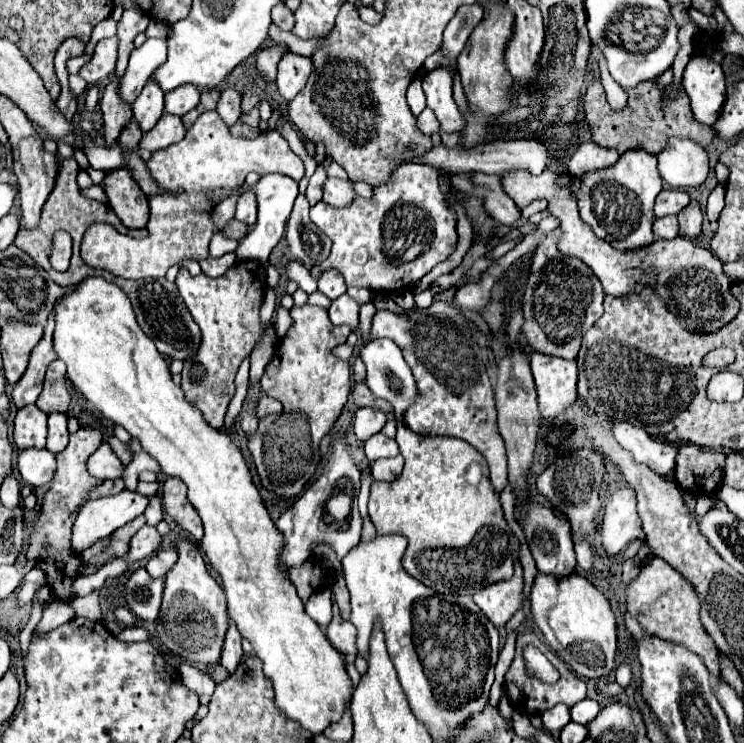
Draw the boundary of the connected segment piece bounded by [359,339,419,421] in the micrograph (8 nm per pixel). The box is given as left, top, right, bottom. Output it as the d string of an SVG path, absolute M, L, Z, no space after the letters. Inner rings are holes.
M373 339L369 341L363 349L361 349L361 359L367 367L367 385L369 389L375 393L375 397L381 397L381 399L387 399L391 405L393 405L393 413L395 413L395 419L401 421L403 419L403 413L417 401L419 397L419 391L417 391L417 383L415 383L415 377L409 369L409 365L403 361L403 355L401 355L401 349L389 341L389 339Z

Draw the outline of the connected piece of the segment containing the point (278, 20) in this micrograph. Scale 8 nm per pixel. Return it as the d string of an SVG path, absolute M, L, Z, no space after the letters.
M277 5L277 7L273 7L273 13L271 13L271 17L273 17L273 23L279 27L279 29L283 29L283 31L291 31L293 29L293 13L285 7L285 5Z

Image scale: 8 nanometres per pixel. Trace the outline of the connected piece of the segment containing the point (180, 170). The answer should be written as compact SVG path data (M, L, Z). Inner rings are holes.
M205 111L197 117L197 121L191 125L191 129L187 131L185 139L181 139L179 143L169 145L167 149L159 149L157 153L153 153L153 157L147 161L149 173L153 177L153 181L163 189L163 193L151 195L148 197L150 208L150 217L147 223L148 235L145 239L133 239L133 237L125 237L121 233L117 233L115 227L109 227L107 223L93 223L89 225L89 229L83 235L81 241L81 257L87 265L91 267L99 267L105 269L117 277L125 277L125 279L145 279L145 277L165 277L165 273L169 271L169 267L177 265L181 259L205 259L205 251L209 247L209 241L215 233L223 233L229 239L243 239L249 233L249 227L237 219L231 219L229 225L225 227L217 227L213 221L213 201L207 197L207 191L217 191L217 189L225 189L225 191L235 191L239 185L243 185L247 173L255 171L259 175L267 175L267 173L281 173L287 175L295 181L299 181L305 173L303 161L289 149L287 141L281 137L279 131L265 131L261 133L257 139L249 141L249 139L237 139L229 133L229 129L225 127L223 119L219 117L217 111ZM177 187L183 187L185 193L177 195Z

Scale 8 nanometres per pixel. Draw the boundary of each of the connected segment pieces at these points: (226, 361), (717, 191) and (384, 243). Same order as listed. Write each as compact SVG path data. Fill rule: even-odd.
M241 261L235 263L219 279L211 279L205 275L191 277L185 269L181 269L175 281L189 313L201 329L201 345L195 357L183 363L181 389L185 393L185 399L203 413L203 419L213 429L223 427L223 417L227 411L227 403L235 393L233 381L241 361L249 357L261 335L267 331L267 325L259 319L259 307L265 291L265 279L261 271L261 263Z
M718 184L711 192L707 200L707 217L710 222L717 221L723 206L725 205L725 185Z
M403 163L395 169L395 175L389 175L387 181L371 189L371 197L357 195L347 207L325 205L323 201L311 207L311 221L333 241L327 261L321 267L313 267L311 273L317 279L321 271L337 269L347 285L373 291L409 289L455 251L457 219L445 205L445 195L437 183L437 169L431 165Z

